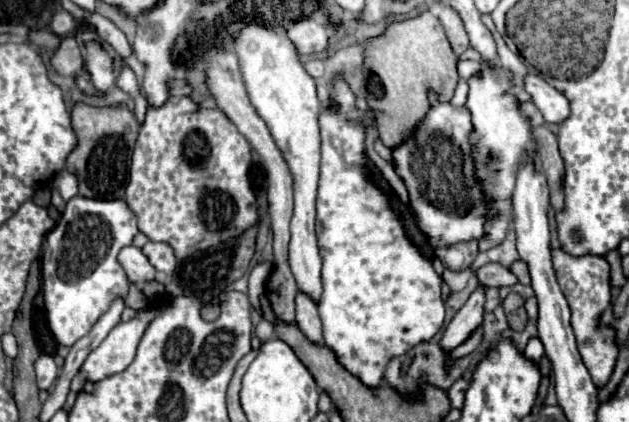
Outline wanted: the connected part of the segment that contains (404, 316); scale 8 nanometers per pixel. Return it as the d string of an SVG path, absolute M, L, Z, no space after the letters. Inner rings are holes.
M343 78L335 80L331 98L341 106L341 110L339 110L339 114L337 112L321 112L321 116L319 116L319 126L321 126L321 176L319 176L319 190L317 190L317 240L319 240L319 254L323 258L323 270L321 270L323 294L321 294L319 302L317 302L317 306L319 306L319 316L321 316L321 322L323 322L323 340L325 340L325 344L337 354L337 360L351 374L361 378L361 382L365 382L367 386L375 388L375 386L379 386L383 382L383 372L385 372L385 366L387 366L387 362L391 358L395 358L399 354L405 354L415 344L431 340L439 332L439 328L443 326L445 308L443 308L443 300L441 300L441 278L433 270L431 262L427 258L423 258L419 254L419 250L407 240L407 236L403 232L403 224L399 222L397 214L389 206L389 198L375 184L371 184L365 178L363 168L367 164L367 154L365 154L365 146L363 146L363 138L365 138L363 126L369 124L369 118L373 116L373 112L363 112L363 110L357 108L355 96L353 96L353 92L349 90L349 86L347 86L347 82Z

